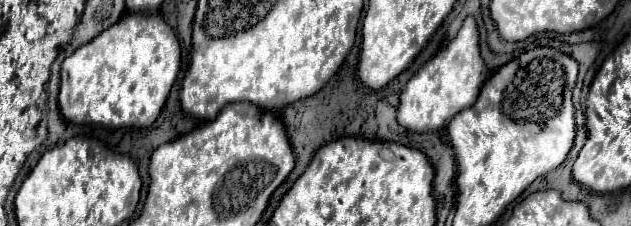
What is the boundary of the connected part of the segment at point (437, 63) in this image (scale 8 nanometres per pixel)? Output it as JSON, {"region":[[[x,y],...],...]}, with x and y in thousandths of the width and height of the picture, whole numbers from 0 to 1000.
{"region":[[[742,75],[726,137],[723,173],[716,173],[700,226],[694,226],[640,385],[634,420],[631,473],[631,544],[659,588],[694,580],[700,571],[726,491],[751,465],[761,385],[770,358],[770,296],[761,252],[758,199],[758,128],[748,75]]]}

